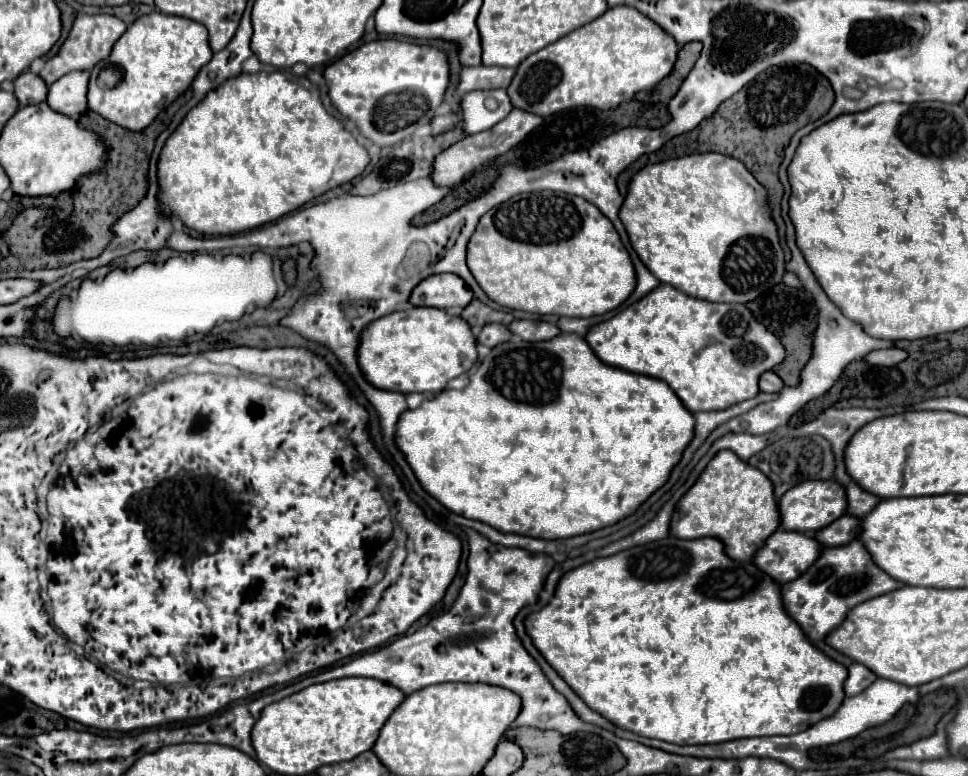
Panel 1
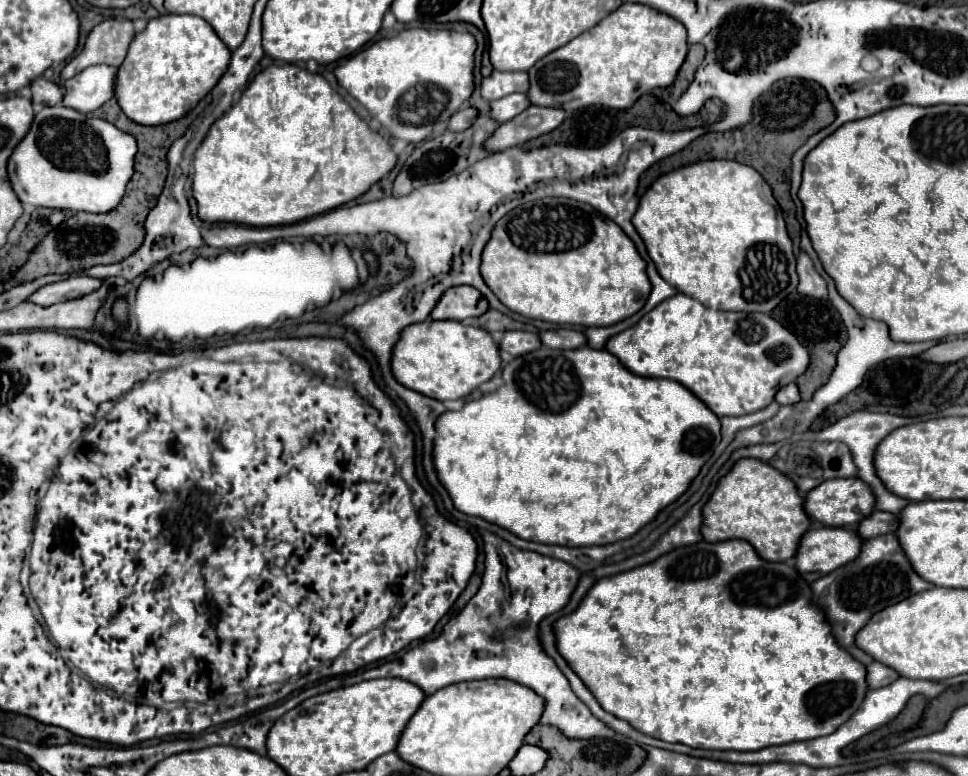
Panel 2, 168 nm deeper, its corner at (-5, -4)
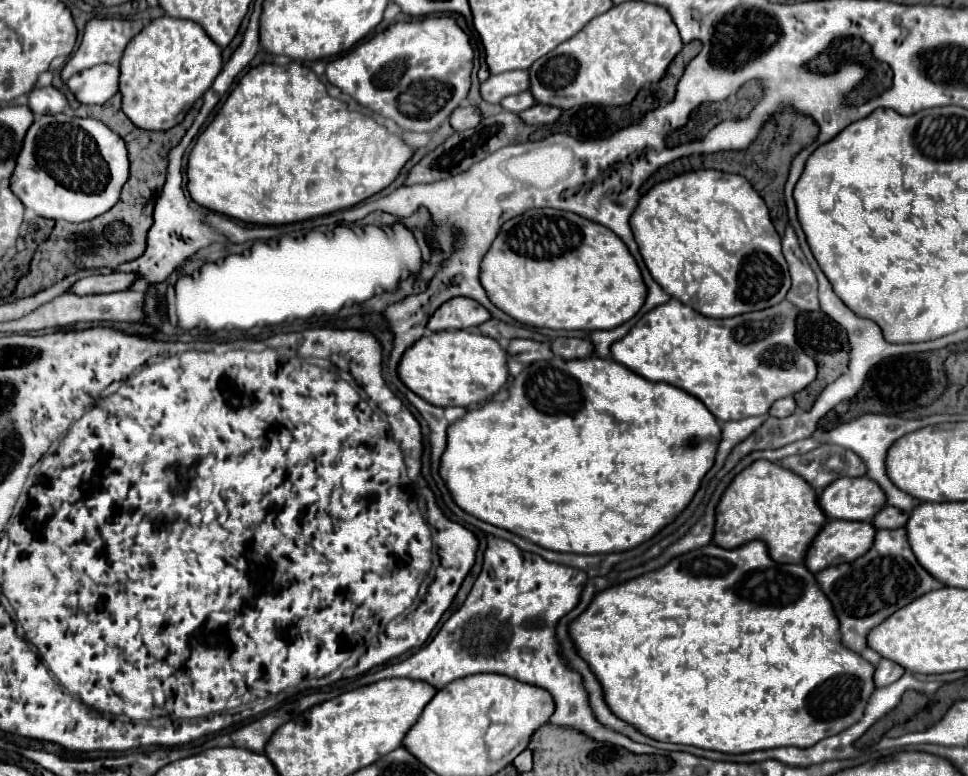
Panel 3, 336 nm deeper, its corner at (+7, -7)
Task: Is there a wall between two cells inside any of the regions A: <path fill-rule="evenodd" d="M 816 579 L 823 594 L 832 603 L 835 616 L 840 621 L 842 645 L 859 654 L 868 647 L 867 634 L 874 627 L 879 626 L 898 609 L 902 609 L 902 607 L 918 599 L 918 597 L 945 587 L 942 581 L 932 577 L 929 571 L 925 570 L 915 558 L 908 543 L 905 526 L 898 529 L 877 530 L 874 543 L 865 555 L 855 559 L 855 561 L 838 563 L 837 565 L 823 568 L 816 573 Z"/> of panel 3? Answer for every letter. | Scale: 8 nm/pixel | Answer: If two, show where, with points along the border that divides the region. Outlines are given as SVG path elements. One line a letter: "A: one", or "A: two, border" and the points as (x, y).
A: one

